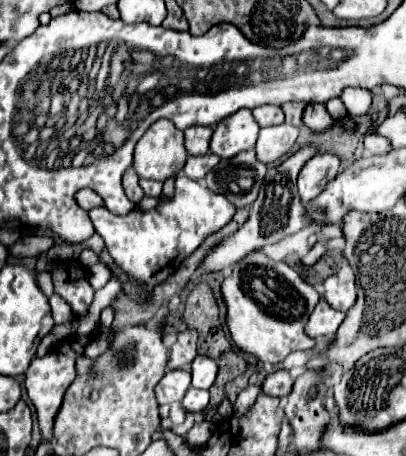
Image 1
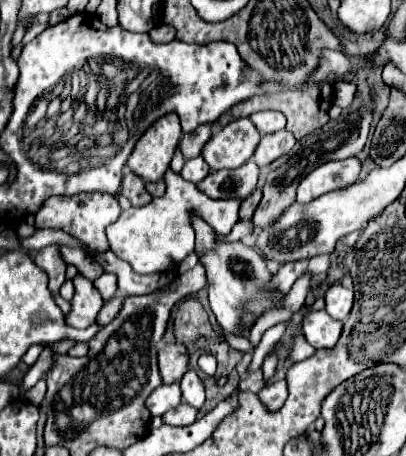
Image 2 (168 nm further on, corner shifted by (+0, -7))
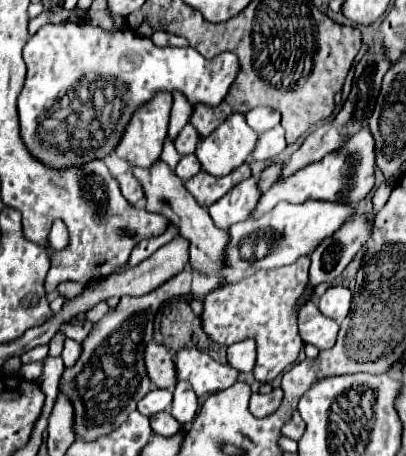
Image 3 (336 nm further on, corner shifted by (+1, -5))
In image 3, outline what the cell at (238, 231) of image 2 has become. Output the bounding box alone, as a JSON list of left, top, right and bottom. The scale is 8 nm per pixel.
[249,129,375,219]

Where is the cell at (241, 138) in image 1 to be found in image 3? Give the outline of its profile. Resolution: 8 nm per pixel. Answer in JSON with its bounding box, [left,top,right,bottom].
[197,115,257,175]

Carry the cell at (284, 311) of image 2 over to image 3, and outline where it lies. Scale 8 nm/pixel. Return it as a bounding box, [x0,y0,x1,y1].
[227,339,255,371]

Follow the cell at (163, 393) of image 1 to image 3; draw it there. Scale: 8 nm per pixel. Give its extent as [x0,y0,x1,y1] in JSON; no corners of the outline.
[137,389,173,417]

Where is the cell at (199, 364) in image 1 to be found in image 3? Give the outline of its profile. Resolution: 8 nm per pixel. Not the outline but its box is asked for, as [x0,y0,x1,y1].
[171,381,199,425]

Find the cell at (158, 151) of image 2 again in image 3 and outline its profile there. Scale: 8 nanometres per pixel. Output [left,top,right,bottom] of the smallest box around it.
[115,93,173,169]

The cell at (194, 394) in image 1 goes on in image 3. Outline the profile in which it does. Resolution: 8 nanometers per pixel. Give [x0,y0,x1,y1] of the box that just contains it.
[151,411,183,437]

